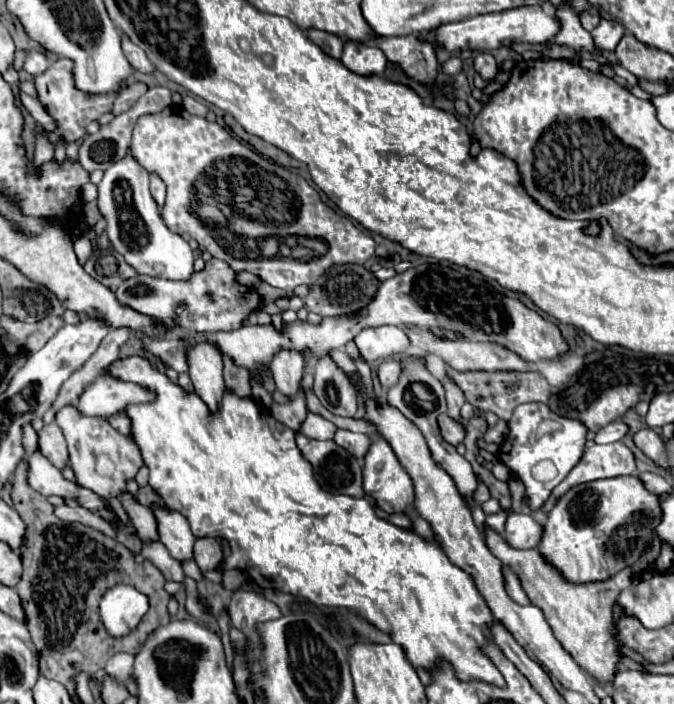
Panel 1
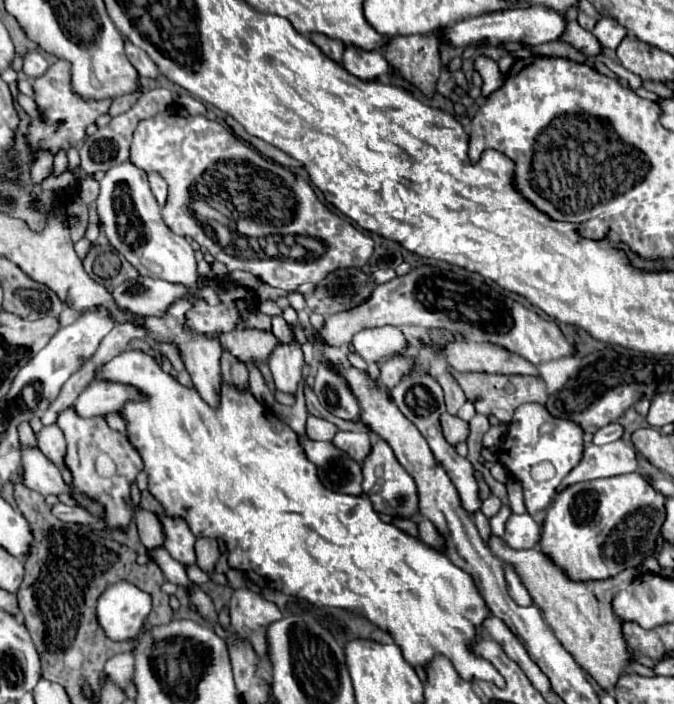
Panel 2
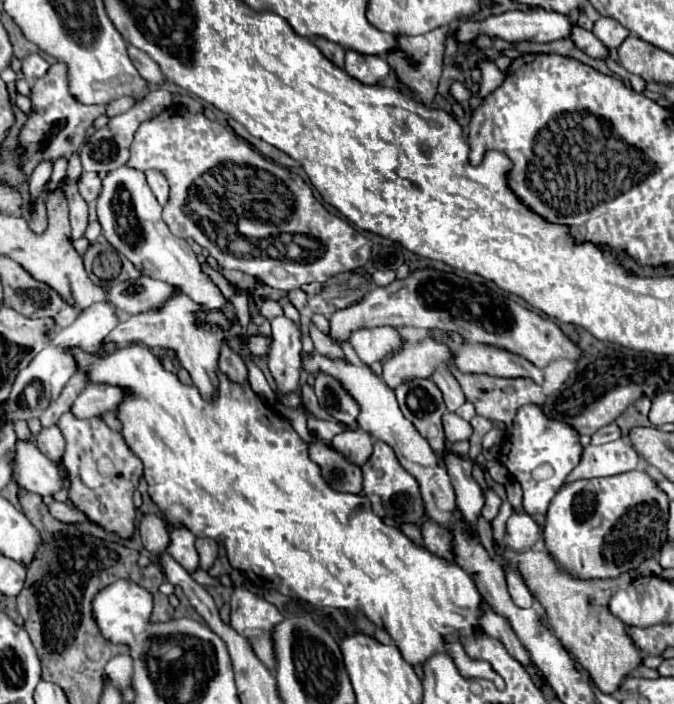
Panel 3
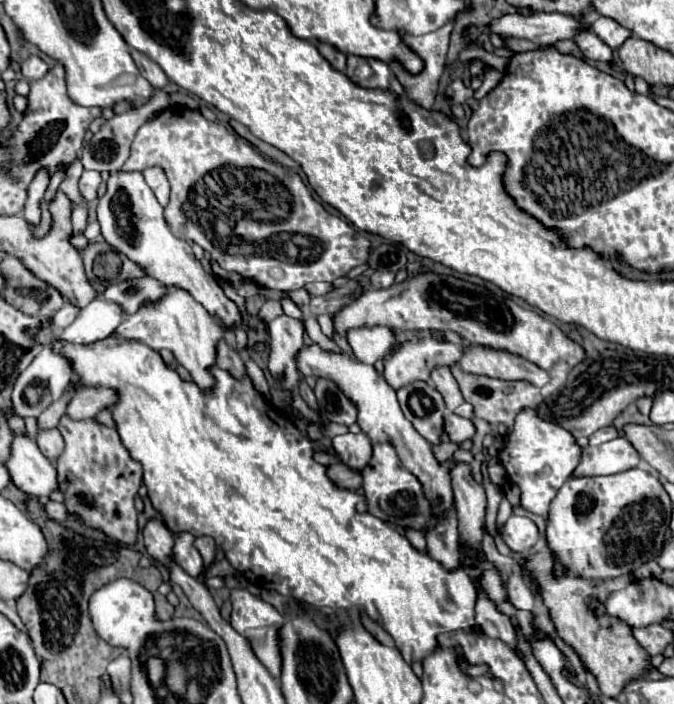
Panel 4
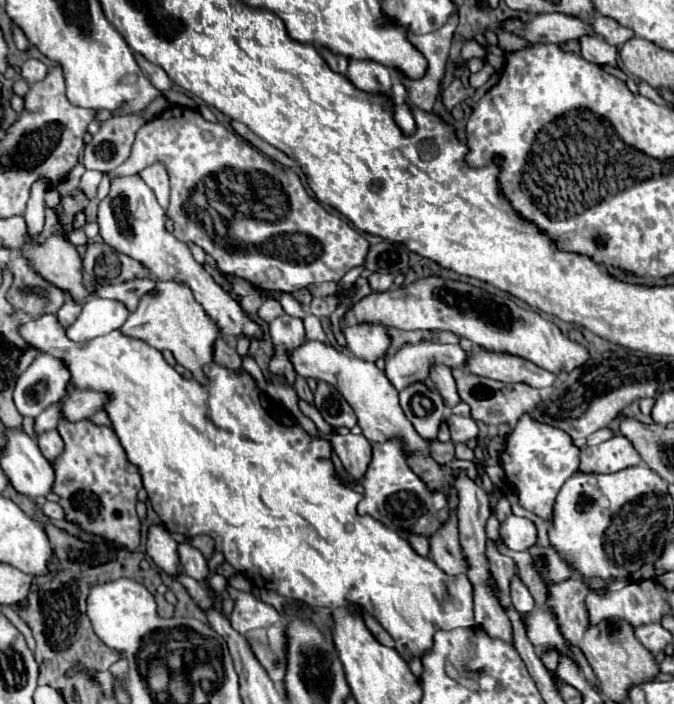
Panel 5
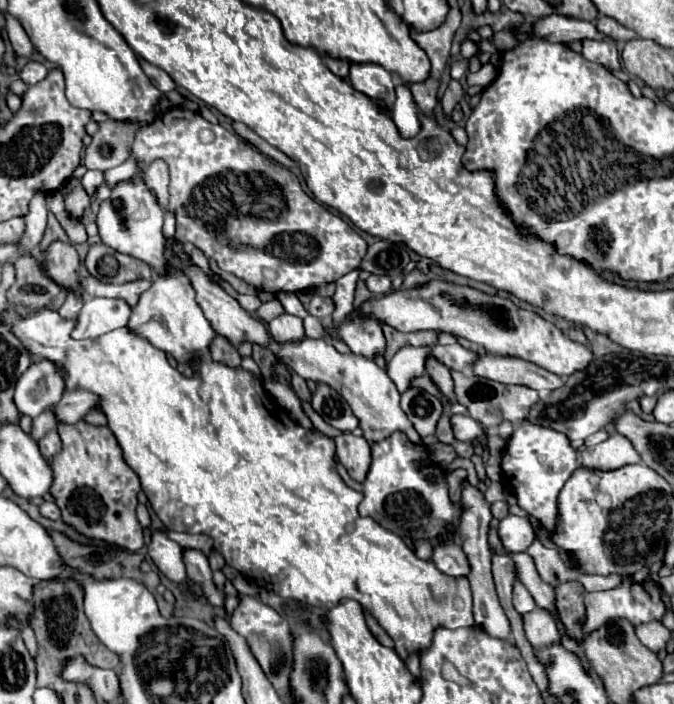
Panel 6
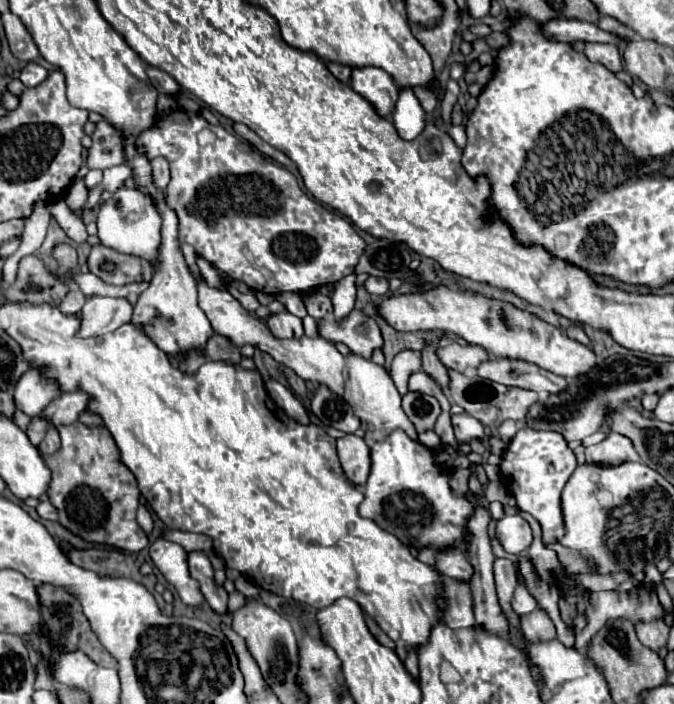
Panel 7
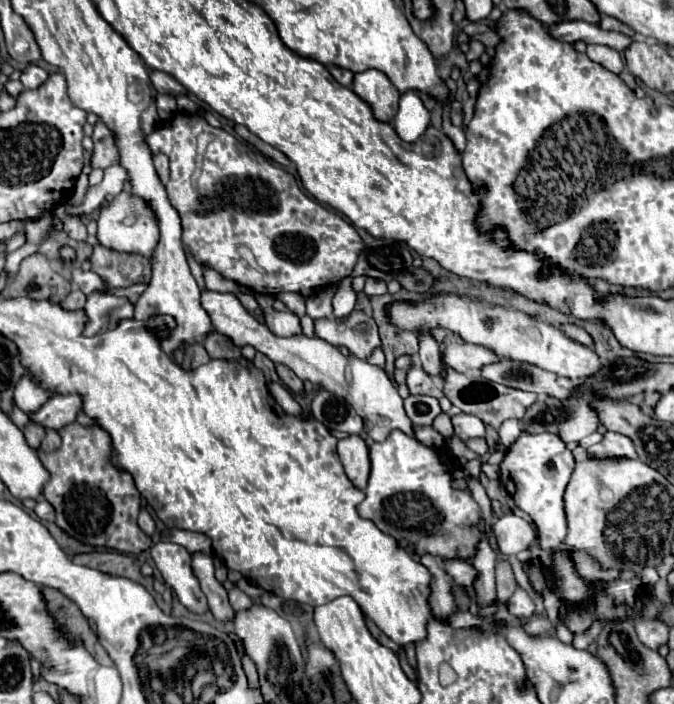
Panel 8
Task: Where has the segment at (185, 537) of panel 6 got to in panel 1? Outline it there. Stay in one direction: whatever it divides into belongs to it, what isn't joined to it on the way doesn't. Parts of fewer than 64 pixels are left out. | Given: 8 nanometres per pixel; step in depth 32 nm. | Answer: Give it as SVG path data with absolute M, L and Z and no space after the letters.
M198 538L194 544L194 562L198 568L204 570L216 570L222 562L222 548L216 538Z

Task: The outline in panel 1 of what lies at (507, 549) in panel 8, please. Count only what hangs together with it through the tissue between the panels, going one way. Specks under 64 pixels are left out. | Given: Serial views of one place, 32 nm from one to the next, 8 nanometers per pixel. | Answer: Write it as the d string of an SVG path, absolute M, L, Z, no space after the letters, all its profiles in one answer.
M520 512L520 514L510 514L506 520L506 532L504 532L504 540L512 546L512 548L536 548L540 544L542 538L542 526L532 518L532 514L528 512Z

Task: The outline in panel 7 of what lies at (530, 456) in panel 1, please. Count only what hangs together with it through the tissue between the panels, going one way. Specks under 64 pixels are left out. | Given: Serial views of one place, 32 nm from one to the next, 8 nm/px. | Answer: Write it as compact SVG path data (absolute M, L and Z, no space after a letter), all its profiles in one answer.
M520 428L516 436L508 442L500 470L504 474L504 482L516 498L520 510L534 516L542 526L544 544L554 544L558 536L564 534L564 520L560 508L560 494L570 474L576 468L576 456L568 448L568 442L558 432L546 432L536 428Z

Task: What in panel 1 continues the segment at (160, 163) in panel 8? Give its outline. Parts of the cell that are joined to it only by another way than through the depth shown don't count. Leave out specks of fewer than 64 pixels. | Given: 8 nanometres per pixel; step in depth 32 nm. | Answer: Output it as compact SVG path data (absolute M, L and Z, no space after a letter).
M152 174L150 192L152 192L152 196L154 196L156 204L158 204L158 206L164 206L164 198L166 198L166 186L164 186L164 182L162 182L162 180L160 180L156 174Z

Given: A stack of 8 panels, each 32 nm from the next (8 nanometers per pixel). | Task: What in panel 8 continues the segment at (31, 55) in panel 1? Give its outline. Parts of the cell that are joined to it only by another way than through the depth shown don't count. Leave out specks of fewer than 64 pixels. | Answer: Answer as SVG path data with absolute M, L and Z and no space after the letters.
M28 64L28 68L26 68L26 70L22 72L22 76L20 76L20 82L24 84L24 88L34 90L34 88L38 88L46 78L48 78L48 72L46 72L44 68L40 68L38 64Z

